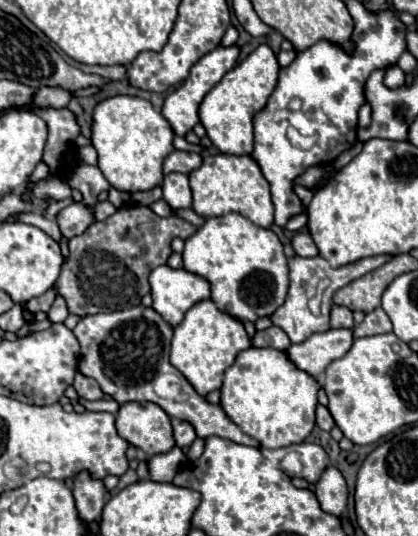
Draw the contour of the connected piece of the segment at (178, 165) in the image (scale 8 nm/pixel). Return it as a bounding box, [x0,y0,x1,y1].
[164,150,202,174]

